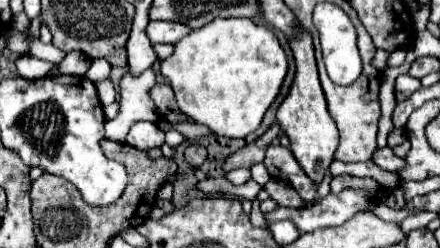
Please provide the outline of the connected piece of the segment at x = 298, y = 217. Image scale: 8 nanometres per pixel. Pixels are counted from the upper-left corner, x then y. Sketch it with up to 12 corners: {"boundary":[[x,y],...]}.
{"boundary":[[346,188],[306,208],[276,208],[268,222],[292,220],[300,232],[340,226],[370,206]]}

